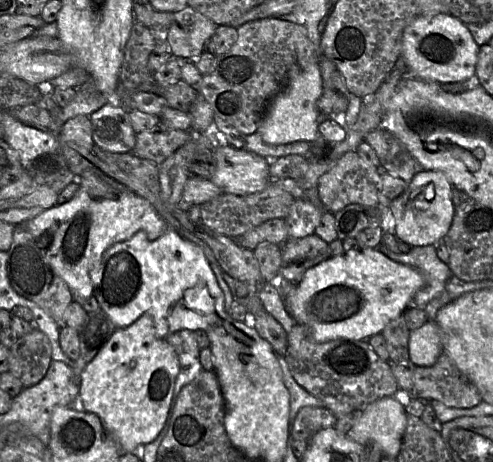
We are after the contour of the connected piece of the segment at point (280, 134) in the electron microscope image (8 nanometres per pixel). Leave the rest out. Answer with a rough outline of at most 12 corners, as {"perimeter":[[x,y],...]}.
{"perimeter":[[319,62],[293,74],[257,132],[270,145],[313,143],[323,119]]}

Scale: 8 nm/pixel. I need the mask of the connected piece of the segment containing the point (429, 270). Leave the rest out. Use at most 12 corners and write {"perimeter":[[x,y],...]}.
{"perimeter":[[382,244],[391,260],[423,275],[425,284],[411,306],[424,309],[444,291],[453,275],[433,245],[399,254]]}

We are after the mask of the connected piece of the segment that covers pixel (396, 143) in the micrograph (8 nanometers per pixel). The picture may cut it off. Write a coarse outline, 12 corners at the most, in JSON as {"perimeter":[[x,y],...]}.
{"perimeter":[[386,130],[365,142],[384,172],[407,183],[424,170],[404,144]]}

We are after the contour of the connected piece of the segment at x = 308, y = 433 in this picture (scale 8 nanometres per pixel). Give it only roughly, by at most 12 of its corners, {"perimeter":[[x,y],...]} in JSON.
{"perimeter":[[305,406],[293,422],[293,440],[309,441],[334,427],[326,407]]}

